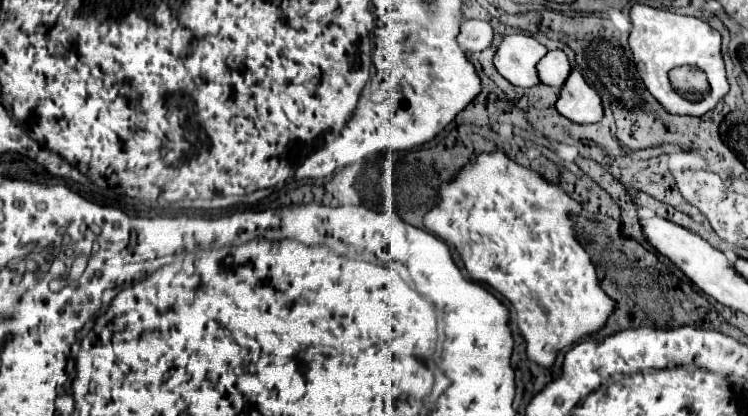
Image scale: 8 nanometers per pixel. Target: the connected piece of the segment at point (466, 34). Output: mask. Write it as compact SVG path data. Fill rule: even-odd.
M467 19L461 23L457 43L463 51L483 51L493 43L493 29L487 21Z

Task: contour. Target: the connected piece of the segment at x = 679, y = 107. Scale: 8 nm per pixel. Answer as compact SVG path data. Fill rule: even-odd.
M633 5L631 7L631 33L629 47L633 51L635 67L647 91L663 105L667 113L673 115L705 115L711 111L719 99L729 91L729 83L725 77L725 65L721 57L721 35L711 29L705 21L695 17L683 17L677 13L669 13L665 9L655 9L649 5ZM676 67L698 67L709 81L709 91L701 94L701 99L691 103L685 95L677 92L669 83L669 71Z

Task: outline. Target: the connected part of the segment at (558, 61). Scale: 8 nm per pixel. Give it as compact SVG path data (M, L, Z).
M549 51L539 61L537 69L539 69L539 79L545 85L553 85L553 87L563 87L563 83L567 81L567 75L571 73L569 59L563 51Z

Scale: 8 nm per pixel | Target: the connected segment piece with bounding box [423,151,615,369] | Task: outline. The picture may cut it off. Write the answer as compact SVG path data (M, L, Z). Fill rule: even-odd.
M485 151L479 153L473 163L467 163L451 183L443 183L437 195L439 203L423 217L425 229L453 243L473 281L493 287L513 305L519 333L527 343L529 361L543 369L551 369L563 347L583 337L597 335L607 325L615 307L611 297L601 289L601 279L597 277L591 255L577 241L573 217L579 215L581 207L563 193L559 185L515 163L503 151Z

